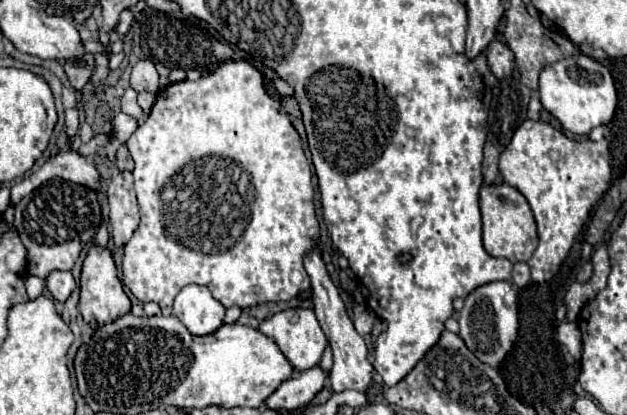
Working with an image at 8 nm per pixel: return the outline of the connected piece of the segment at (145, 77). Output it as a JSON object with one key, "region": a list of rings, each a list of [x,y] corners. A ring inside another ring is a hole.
{"region":[[[138,60],[134,64],[130,86],[136,92],[158,92],[158,72],[150,60]]]}

